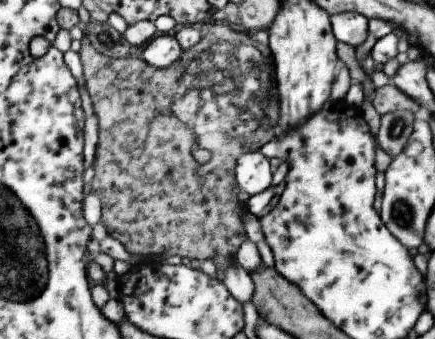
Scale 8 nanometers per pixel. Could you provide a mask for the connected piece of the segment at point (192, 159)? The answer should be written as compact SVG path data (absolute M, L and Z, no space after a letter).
M219 19L212 21L204 27L200 40L194 46L183 50L180 58L172 62L166 68L156 68L144 62L137 54L127 58L108 58L100 54L88 42L86 36L80 40L79 59L82 66L82 76L84 86L89 94L92 110L96 115L98 139L94 153L93 163L94 175L91 179L90 193L94 194L100 200L100 224L106 228L108 237L118 240L124 250L130 254L141 255L166 255L180 256L182 258L196 259L201 263L204 260L211 260L216 269L224 274L224 270L235 261L239 246L242 242L248 240L244 226L242 226L242 214L240 211L245 205L238 201L237 194L239 188L234 180L234 167L236 159L244 153L259 151L264 144L274 138L275 126L278 124L278 92L275 85L275 77L272 75L269 65L269 48L267 44L258 42L251 34L239 32L235 27L231 27L227 22Z

